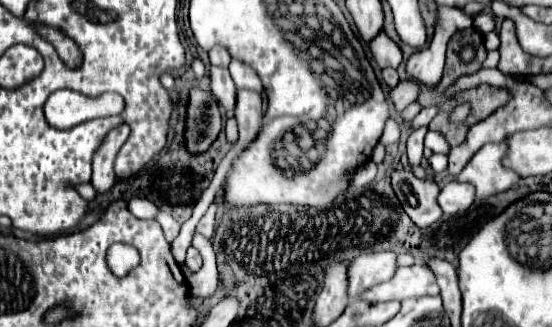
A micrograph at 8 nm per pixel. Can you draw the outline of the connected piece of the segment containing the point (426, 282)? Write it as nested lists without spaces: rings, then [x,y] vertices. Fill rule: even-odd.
[[[415,263],[411,267],[397,269],[395,277],[375,285],[373,289],[361,295],[363,301],[403,301],[409,297],[423,295],[439,295],[439,287],[435,281],[435,273],[425,263]]]

